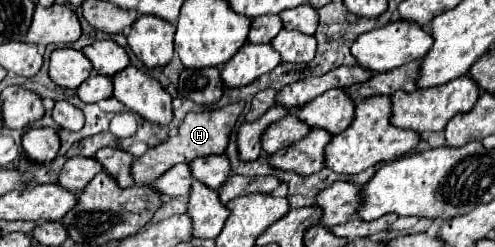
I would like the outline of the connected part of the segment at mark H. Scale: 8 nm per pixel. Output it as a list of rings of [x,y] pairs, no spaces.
[[[235,102],[229,104],[221,110],[205,110],[205,112],[189,112],[185,116],[185,120],[179,124],[177,134],[169,136],[165,142],[149,148],[143,156],[135,158],[131,164],[131,176],[137,184],[151,184],[153,180],[157,180],[159,176],[163,176],[169,168],[173,168],[175,164],[181,162],[191,162],[195,158],[201,156],[211,156],[211,154],[223,154],[229,142],[229,132],[235,126],[241,110],[245,108],[243,102]]]

